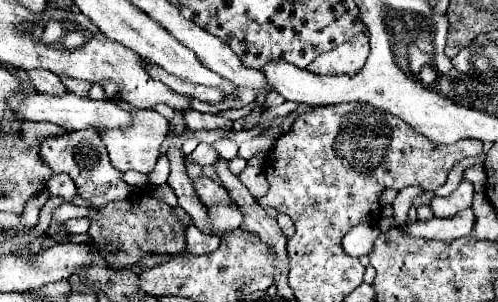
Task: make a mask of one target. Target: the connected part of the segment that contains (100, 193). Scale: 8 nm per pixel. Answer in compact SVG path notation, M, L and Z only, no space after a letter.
M96 128L66 132L58 138L46 138L40 144L40 156L52 168L52 172L66 172L74 180L78 196L86 198L92 208L102 208L104 204L118 198L126 198L134 192L134 188L124 184L124 180L120 178L122 172L110 164L106 146L102 144L100 132Z

